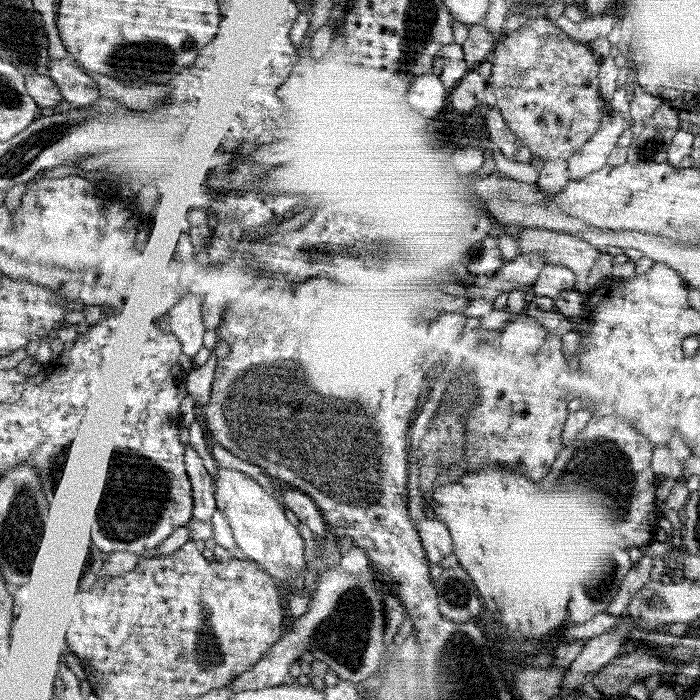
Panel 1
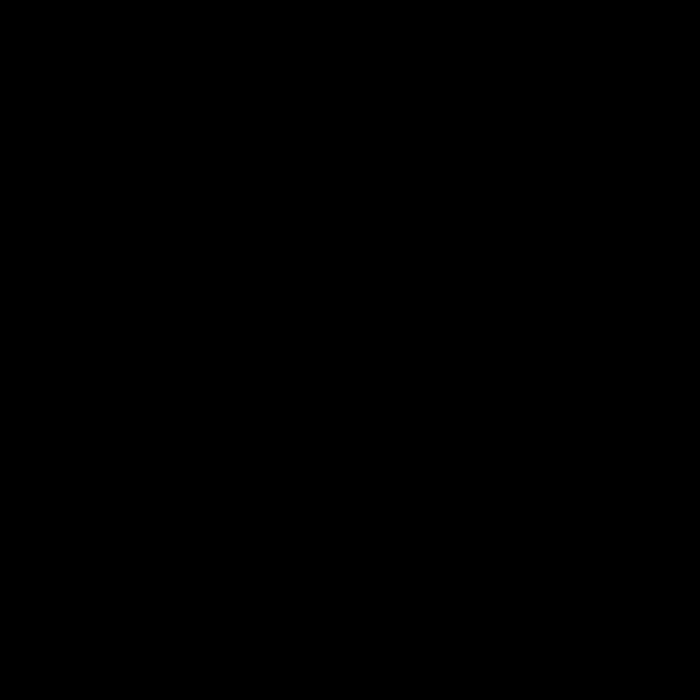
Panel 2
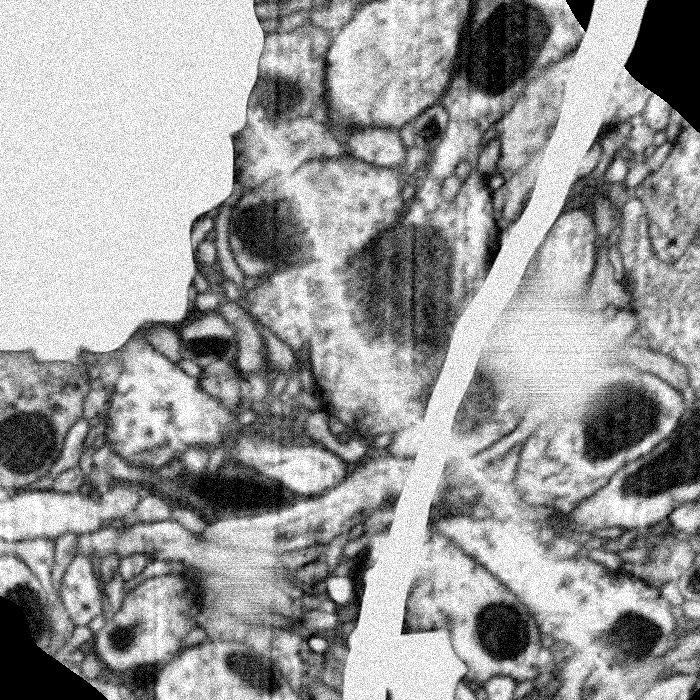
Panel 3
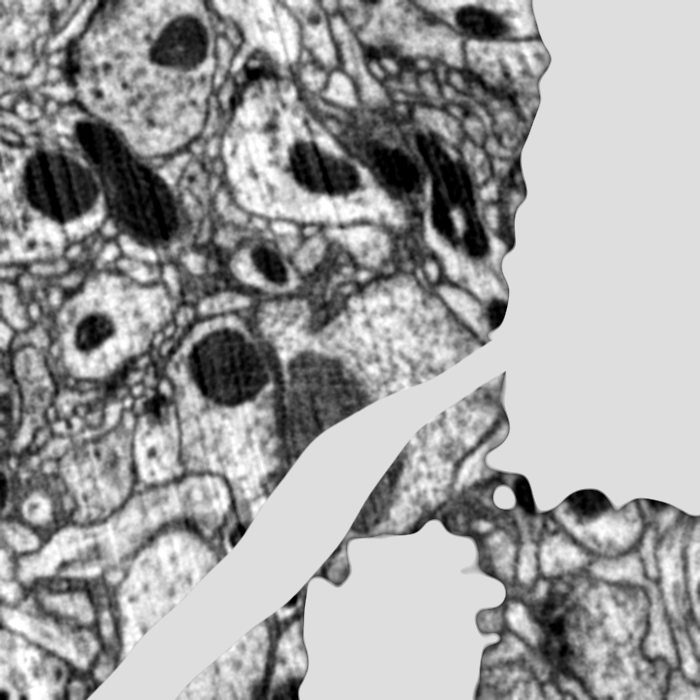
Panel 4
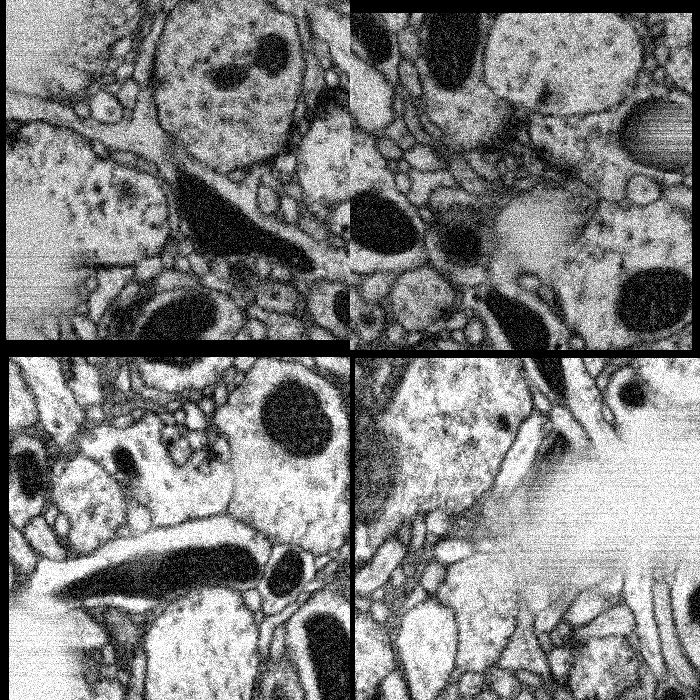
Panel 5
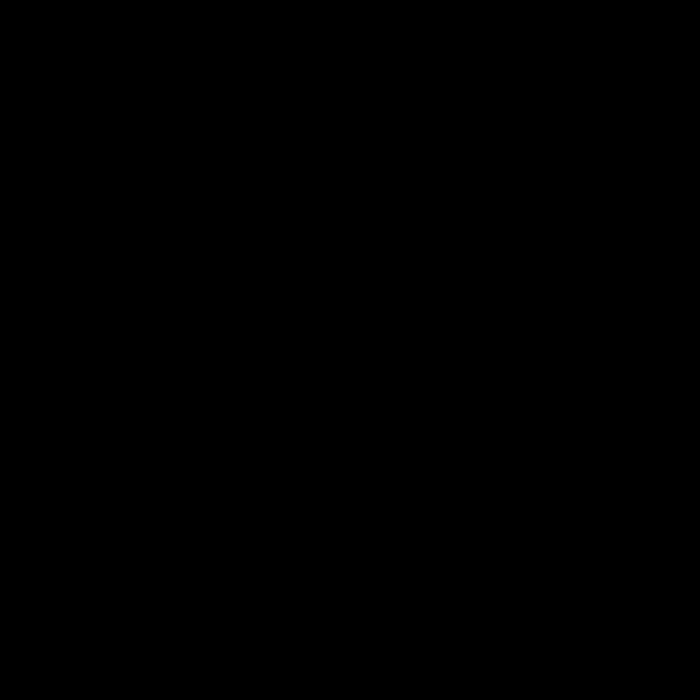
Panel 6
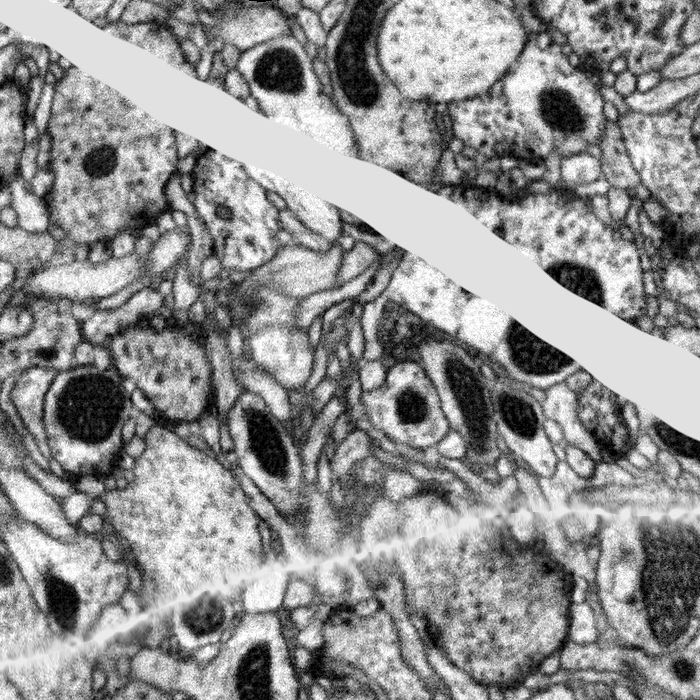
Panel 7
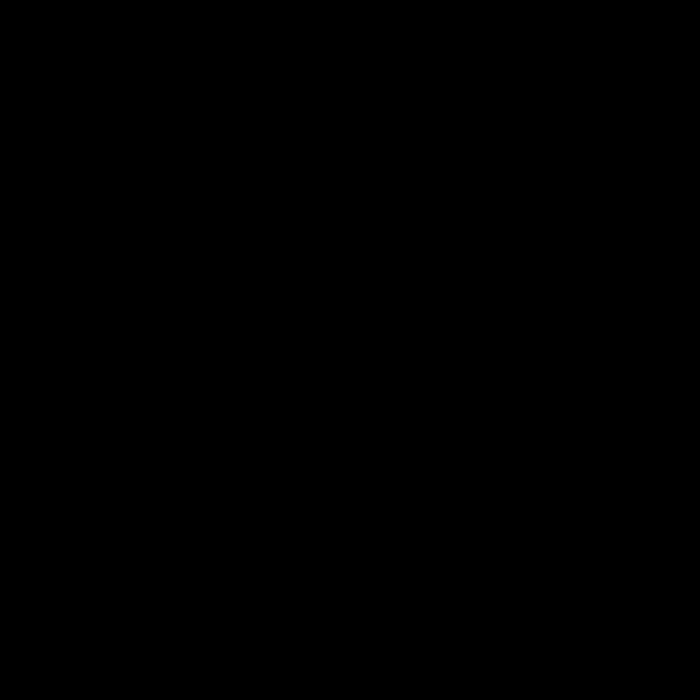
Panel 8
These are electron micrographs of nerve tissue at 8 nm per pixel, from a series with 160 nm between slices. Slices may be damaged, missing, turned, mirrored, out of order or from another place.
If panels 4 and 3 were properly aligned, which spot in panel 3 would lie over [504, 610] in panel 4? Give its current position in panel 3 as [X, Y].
[622, 274]

